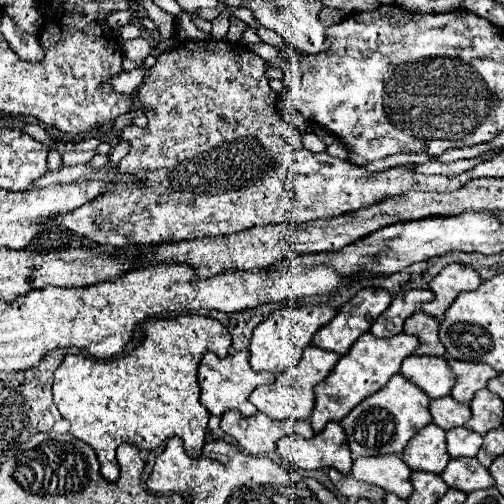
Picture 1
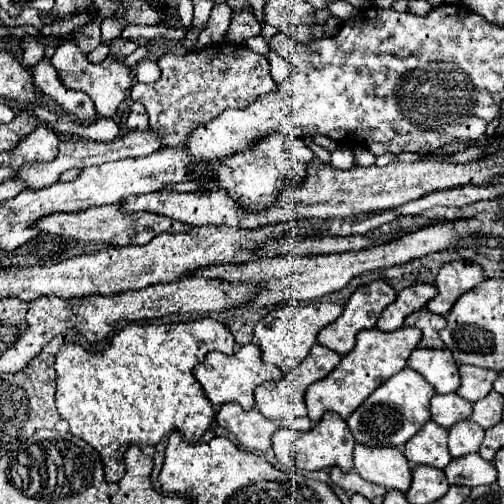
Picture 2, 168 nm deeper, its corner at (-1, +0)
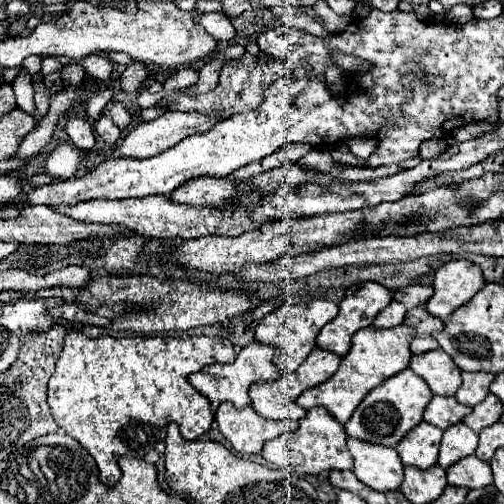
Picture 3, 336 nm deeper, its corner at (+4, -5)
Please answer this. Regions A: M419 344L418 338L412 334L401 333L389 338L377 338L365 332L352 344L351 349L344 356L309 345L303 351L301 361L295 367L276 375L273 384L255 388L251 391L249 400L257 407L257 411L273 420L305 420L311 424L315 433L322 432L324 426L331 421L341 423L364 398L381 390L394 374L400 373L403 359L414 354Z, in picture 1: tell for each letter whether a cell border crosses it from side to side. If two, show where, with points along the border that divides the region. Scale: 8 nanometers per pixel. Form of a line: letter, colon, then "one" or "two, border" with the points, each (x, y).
A: two, border (340, 356), (332, 370), (314, 386), (314, 404), (309, 420)

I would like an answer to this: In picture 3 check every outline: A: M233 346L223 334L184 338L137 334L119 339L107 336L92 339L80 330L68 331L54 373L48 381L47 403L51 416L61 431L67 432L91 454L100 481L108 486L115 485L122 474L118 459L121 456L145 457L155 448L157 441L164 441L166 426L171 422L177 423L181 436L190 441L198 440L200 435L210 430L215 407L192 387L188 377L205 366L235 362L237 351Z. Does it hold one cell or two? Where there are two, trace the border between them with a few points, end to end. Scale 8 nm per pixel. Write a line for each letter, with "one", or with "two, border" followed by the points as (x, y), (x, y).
A: one

